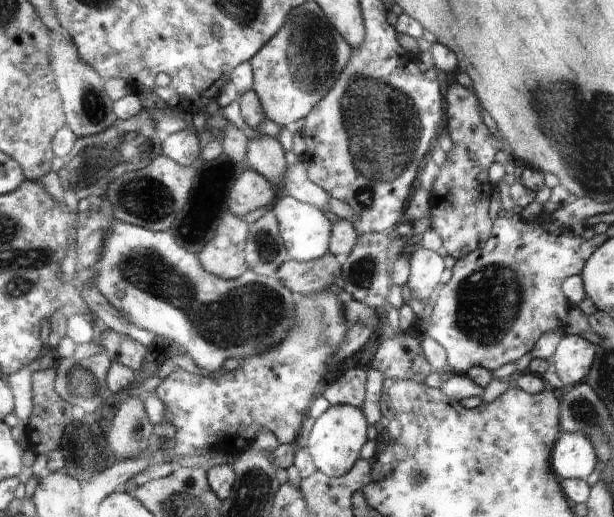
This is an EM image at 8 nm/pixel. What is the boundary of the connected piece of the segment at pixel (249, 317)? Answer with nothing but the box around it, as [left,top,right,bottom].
[95,219,297,372]

